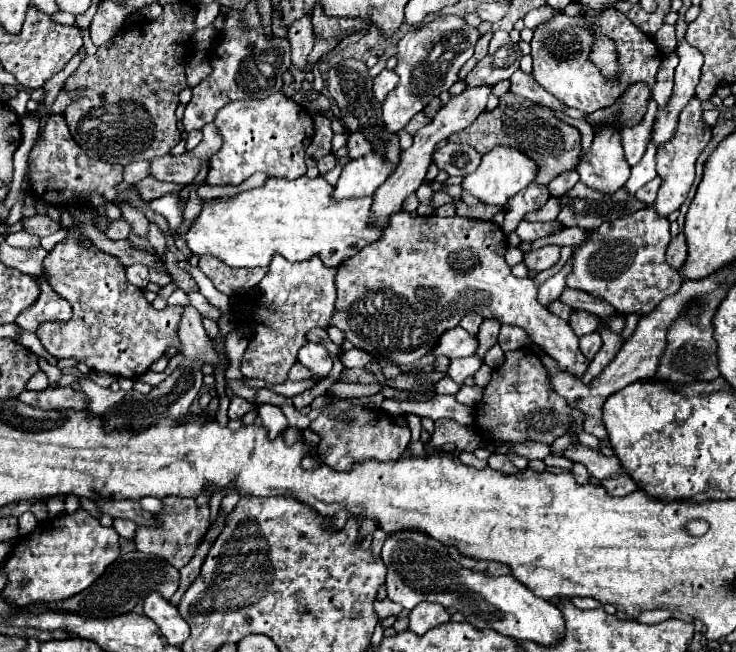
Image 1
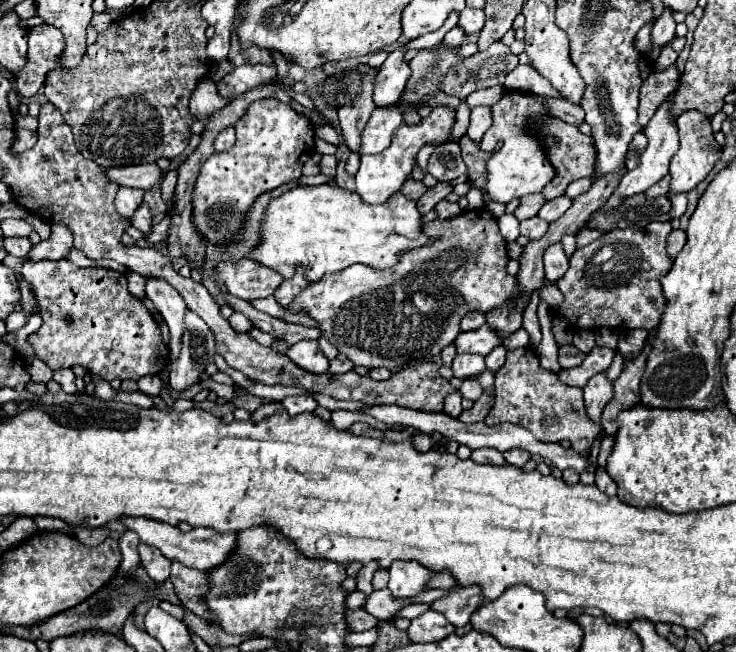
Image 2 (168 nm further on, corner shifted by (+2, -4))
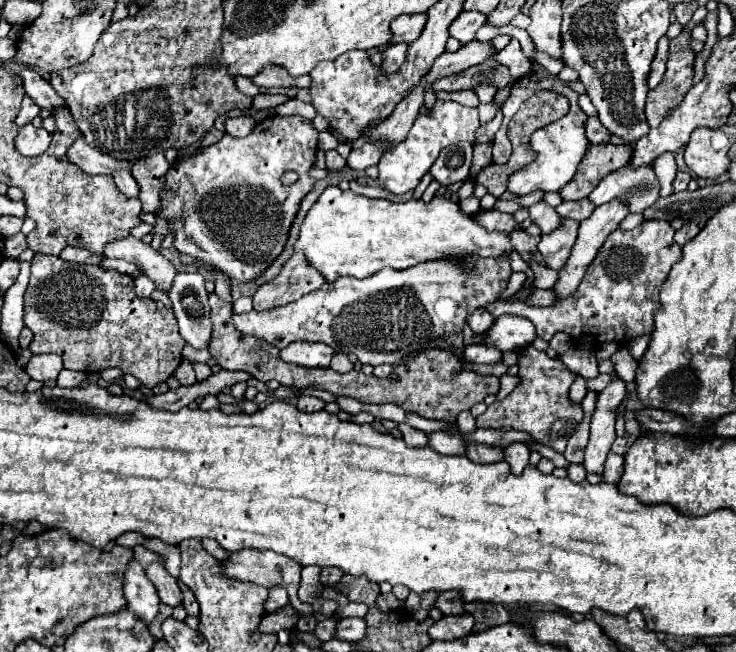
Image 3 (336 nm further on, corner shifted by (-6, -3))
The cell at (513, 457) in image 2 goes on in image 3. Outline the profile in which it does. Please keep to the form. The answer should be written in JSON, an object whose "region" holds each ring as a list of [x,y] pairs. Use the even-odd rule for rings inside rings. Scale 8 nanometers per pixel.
{"region":[[[514,442],[508,448],[504,448],[504,460],[510,464],[512,474],[520,474],[528,466],[530,450],[524,442]]]}

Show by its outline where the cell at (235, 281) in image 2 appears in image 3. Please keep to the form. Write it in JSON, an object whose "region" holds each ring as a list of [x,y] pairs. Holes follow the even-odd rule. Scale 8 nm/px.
{"region":[[[296,252],[274,282],[258,288],[254,294],[254,310],[272,310],[286,306],[290,302],[296,302],[300,296],[318,290],[324,282],[324,276],[314,266],[310,266],[306,256],[302,252]]]}

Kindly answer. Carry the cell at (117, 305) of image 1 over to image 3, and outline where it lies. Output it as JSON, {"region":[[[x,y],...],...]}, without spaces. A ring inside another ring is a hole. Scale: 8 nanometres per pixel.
{"region":[[[36,254],[30,266],[32,266],[30,284],[24,292],[24,326],[30,328],[34,334],[34,340],[30,344],[32,354],[54,352],[64,358],[64,368],[80,370],[86,374],[118,366],[126,374],[136,376],[146,388],[154,388],[156,384],[166,382],[180,366],[182,348],[186,346],[186,342],[176,328],[172,308],[156,310],[154,300],[138,298],[134,294],[132,276],[120,274],[116,270],[106,270],[100,266],[64,262],[58,256],[46,254]]]}

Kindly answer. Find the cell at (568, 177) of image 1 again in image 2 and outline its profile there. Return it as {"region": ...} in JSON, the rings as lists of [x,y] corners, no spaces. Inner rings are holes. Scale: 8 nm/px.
{"region":[[[588,177],[572,181],[572,183],[568,185],[568,189],[566,189],[564,197],[570,197],[570,199],[574,199],[574,197],[578,197],[580,193],[586,193],[586,191],[588,191],[588,185],[592,185],[592,181],[590,181]]]}

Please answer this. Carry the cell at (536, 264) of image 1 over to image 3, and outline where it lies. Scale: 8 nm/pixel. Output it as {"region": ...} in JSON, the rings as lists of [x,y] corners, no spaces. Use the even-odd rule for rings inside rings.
{"region":[[[562,218],[560,226],[556,230],[552,230],[550,234],[542,234],[542,240],[538,244],[538,252],[544,256],[544,260],[550,268],[560,270],[566,264],[570,250],[576,242],[576,236],[578,236],[578,228],[580,228],[580,222],[570,220],[570,218]]]}

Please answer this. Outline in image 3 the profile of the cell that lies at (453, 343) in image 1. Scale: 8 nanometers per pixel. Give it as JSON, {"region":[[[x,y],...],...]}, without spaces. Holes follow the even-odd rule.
{"region":[[[500,316],[496,318],[494,326],[488,330],[488,340],[484,344],[492,344],[498,350],[522,350],[532,344],[536,338],[536,328],[530,320],[520,316]]]}

